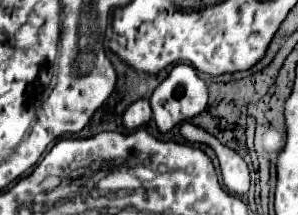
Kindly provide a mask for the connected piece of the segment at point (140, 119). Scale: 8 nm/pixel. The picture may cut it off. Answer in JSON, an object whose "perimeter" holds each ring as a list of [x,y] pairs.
{"perimeter":[[[141,99],[141,101],[131,103],[129,109],[123,113],[123,125],[125,125],[129,131],[139,129],[139,127],[145,125],[149,119],[151,119],[151,107],[149,107],[149,101],[147,101],[147,99]]]}

